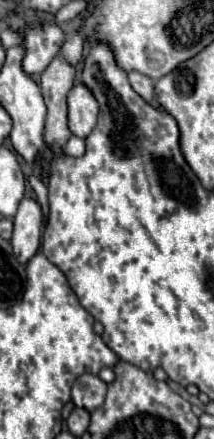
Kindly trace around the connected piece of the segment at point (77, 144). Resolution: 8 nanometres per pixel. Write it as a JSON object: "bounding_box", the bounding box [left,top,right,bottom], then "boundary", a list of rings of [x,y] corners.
{"bounding_box":[65,135,85,157],"boundary":[[[73,135],[73,137],[69,139],[69,143],[65,145],[65,153],[71,155],[71,157],[81,157],[81,155],[85,153],[85,139]]]}

